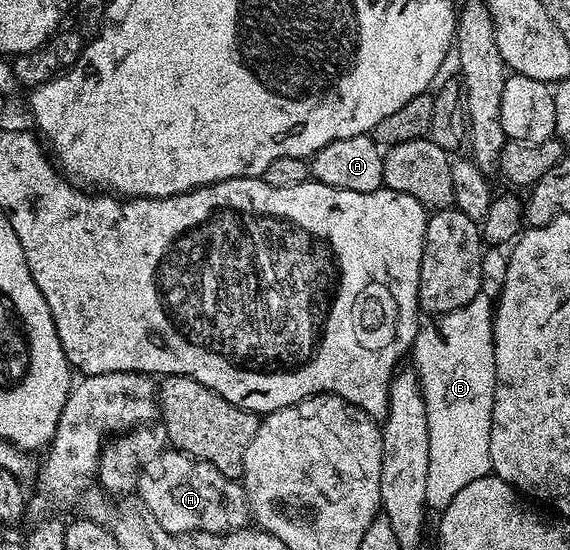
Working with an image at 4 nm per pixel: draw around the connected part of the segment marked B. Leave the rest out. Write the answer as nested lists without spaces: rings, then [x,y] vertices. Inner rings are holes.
[[[481,293],[474,297],[474,301],[470,301],[466,305],[462,305],[462,309],[451,311],[445,315],[435,316],[432,323],[425,322],[421,326],[420,332],[416,335],[416,340],[412,342],[410,359],[413,359],[414,370],[420,377],[420,389],[424,394],[424,404],[426,405],[426,425],[430,433],[430,471],[426,477],[426,501],[429,508],[433,512],[443,513],[450,501],[462,489],[466,489],[466,485],[470,485],[470,481],[478,481],[478,477],[486,477],[492,474],[492,462],[490,461],[490,429],[492,428],[492,410],[494,409],[494,389],[496,388],[496,362],[494,361],[494,344],[492,343],[492,320],[494,318],[494,299]]]

